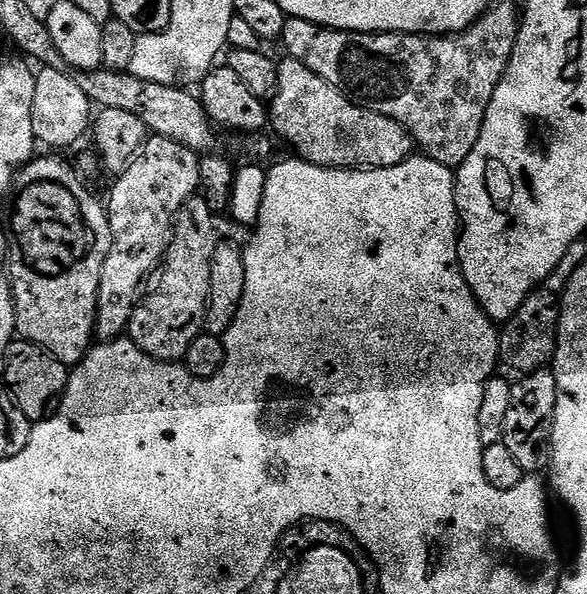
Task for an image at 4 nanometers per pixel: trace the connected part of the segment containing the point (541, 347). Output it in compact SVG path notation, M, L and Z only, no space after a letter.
M538 287L521 304L519 311L504 322L499 333L499 373L511 383L546 368L557 352L557 328L561 322L561 301L550 289Z

